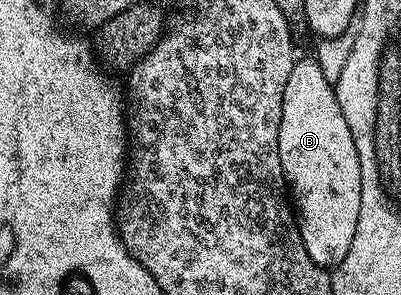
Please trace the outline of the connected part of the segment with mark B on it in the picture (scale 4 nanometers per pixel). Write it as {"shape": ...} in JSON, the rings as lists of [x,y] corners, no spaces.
{"shape":[[[308,55],[295,62],[290,71],[290,79],[286,79],[286,91],[282,99],[282,123],[278,131],[278,155],[282,163],[282,171],[284,172],[285,182],[290,186],[290,197],[294,202],[295,212],[298,214],[298,224],[300,234],[302,235],[302,243],[306,243],[306,251],[310,255],[310,259],[314,259],[316,265],[325,267],[335,267],[342,263],[342,259],[346,259],[346,251],[350,251],[350,243],[354,239],[354,231],[358,228],[358,211],[361,210],[361,168],[358,165],[358,152],[354,147],[354,138],[350,135],[350,126],[346,123],[346,115],[342,115],[342,107],[338,107],[338,99],[336,98],[336,90],[333,82],[326,79],[326,75],[322,75],[322,67],[318,67],[315,56]]]}

